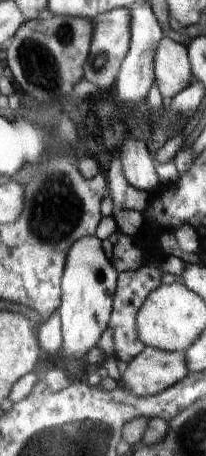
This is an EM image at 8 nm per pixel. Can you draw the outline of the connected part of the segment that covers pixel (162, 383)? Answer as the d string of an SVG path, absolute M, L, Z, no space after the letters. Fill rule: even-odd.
M148 346L128 364L122 376L124 388L138 394L138 398L158 396L190 376L188 352L166 352Z

